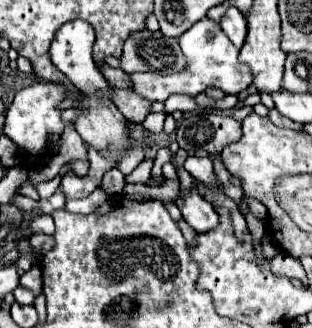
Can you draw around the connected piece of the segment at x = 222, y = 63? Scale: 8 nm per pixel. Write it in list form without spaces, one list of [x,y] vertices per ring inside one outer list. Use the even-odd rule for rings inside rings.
[[[207,17],[201,19],[199,23],[195,23],[195,27],[191,27],[191,31],[185,31],[179,37],[179,45],[181,45],[181,51],[185,55],[187,67],[179,73],[173,73],[173,75],[159,75],[159,73],[135,73],[135,75],[131,75],[133,89],[139,95],[143,95],[151,101],[165,101],[169,95],[175,95],[175,93],[185,93],[185,95],[195,97],[197,93],[205,91],[209,85],[219,87],[221,91],[225,91],[225,95],[229,95],[229,93],[237,95],[239,91],[243,91],[251,85],[251,73],[237,59],[239,49],[235,49],[233,43],[227,39],[227,35],[223,35],[221,27],[213,21],[209,21]]]

